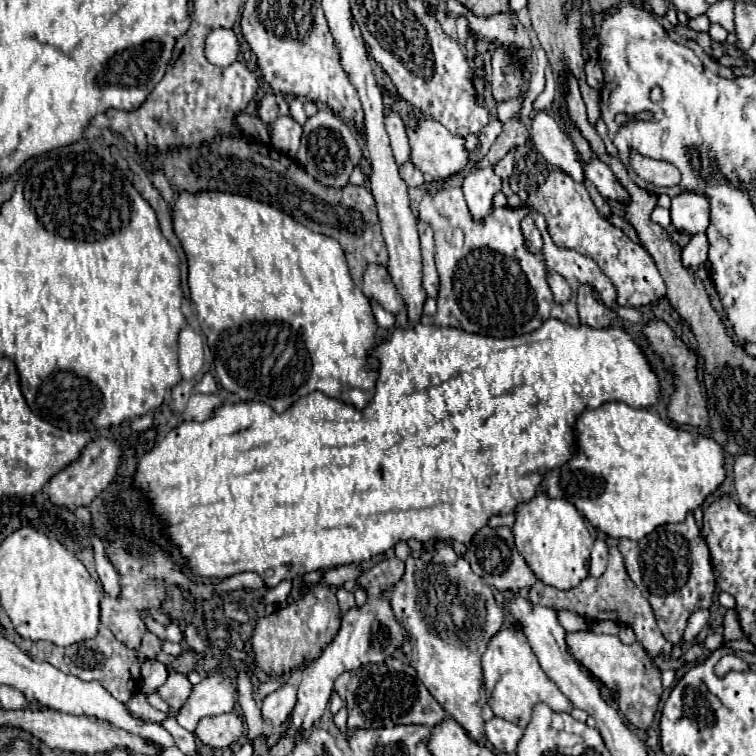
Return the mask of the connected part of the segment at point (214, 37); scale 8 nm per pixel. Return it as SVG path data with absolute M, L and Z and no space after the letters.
M214 29L206 37L206 59L218 67L228 67L234 63L238 51L240 43L232 29Z

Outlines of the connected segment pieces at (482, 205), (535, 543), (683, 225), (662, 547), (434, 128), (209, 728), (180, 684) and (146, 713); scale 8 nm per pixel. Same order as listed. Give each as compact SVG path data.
M476 169L466 175L462 191L468 203L468 209L476 221L482 221L492 213L492 199L500 191L502 181L494 175L494 169Z
M538 493L534 499L516 509L516 523L512 531L520 555L542 583L556 589L572 589L588 575L594 539L584 517L572 503Z
M680 193L672 197L672 225L680 233L704 233L710 223L710 203L700 193Z
M688 513L682 523L666 525L666 529L660 529L660 531L664 531L664 533L650 533L650 535L646 535L640 541L618 539L618 549L624 555L624 565L628 569L628 575L638 585L642 595L648 599L648 603L650 603L650 607L652 607L652 611L656 615L658 629L662 631L662 635L670 643L676 645L682 639L682 633L684 633L688 617L694 611L698 611L698 609L710 609L712 597L714 597L714 589L716 589L716 581L714 581L714 571L712 571L712 563L710 563L708 545L702 539L700 529L698 529L692 513Z
M398 99L394 109L402 115L406 127L408 127L408 139L410 139L410 147L412 147L412 163L424 173L424 175L430 175L432 179L440 181L440 179L446 179L450 175L456 175L458 171L462 171L470 159L470 151L464 147L464 137L460 135L452 135L444 125L440 125L438 121L434 119L426 119L422 113L418 113L418 129L412 129L410 127L410 105L408 101L404 99Z
M236 713L204 717L196 727L196 737L212 749L226 749L240 741L242 721Z
M180 673L168 675L166 683L156 689L156 693L168 703L170 709L180 709L182 703L188 699L190 691L192 691L192 683L188 681L186 675L180 675Z
M136 693L136 695L126 703L126 707L128 707L134 715L138 715L138 717L142 717L142 719L146 719L146 721L154 721L154 723L160 723L160 721L168 715L168 713L162 713L162 711L150 707L148 701L146 701L146 697L144 697L142 693Z

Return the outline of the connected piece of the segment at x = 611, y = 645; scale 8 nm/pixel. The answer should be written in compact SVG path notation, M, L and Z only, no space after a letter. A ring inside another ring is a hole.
M588 629L576 631L576 633L566 633L566 645L580 665L584 665L608 689L618 693L620 713L634 727L648 729L650 723L654 721L654 713L656 713L658 703L660 703L662 683L660 683L660 669L654 667L652 659L644 651L644 647L638 641L632 645L624 645L614 635L592 633Z

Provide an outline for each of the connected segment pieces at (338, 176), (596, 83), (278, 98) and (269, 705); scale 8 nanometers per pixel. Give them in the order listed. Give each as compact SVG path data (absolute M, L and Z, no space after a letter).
M320 109L316 115L308 117L304 123L304 135L302 135L302 145L296 155L296 161L310 173L316 181L332 187L344 187L348 185L348 177L352 169L358 165L362 159L362 149L356 141L354 131L330 109Z
M588 59L588 63L586 63L586 83L592 89L600 89L602 87L604 77L602 77L602 67L600 67L598 59Z
M264 95L258 103L258 117L266 123L272 125L278 117L288 115L288 101L284 95Z
M284 685L278 691L266 695L266 699L262 701L262 717L264 721L270 721L274 729L280 729L280 725L292 713L294 705L296 705L296 689Z

